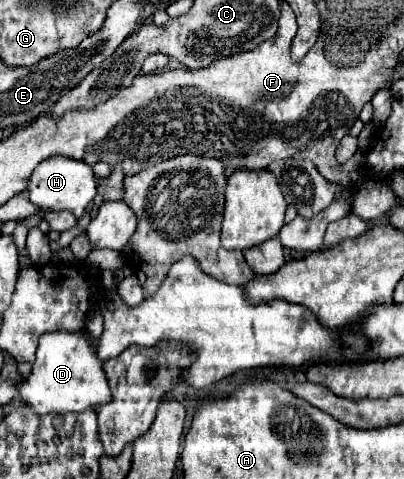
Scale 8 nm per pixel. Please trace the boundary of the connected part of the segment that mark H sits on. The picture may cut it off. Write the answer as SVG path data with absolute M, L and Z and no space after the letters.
M54 156L44 160L36 172L30 176L30 186L26 192L28 200L40 208L48 208L48 210L68 210L72 212L76 218L80 218L86 210L86 206L94 200L96 196L96 178L92 172L92 166L88 166L86 162L78 162L78 160L70 160L64 156Z

